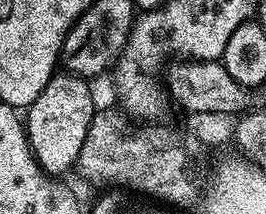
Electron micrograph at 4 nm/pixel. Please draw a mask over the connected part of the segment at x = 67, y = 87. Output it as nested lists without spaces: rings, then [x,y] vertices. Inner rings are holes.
[[[69,71],[55,72],[48,87],[36,95],[34,102],[25,110],[24,124],[30,149],[42,170],[51,175],[66,175],[77,162],[84,135],[96,112],[91,82]]]

